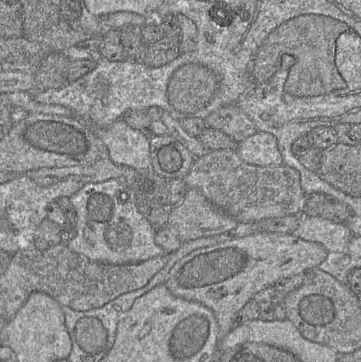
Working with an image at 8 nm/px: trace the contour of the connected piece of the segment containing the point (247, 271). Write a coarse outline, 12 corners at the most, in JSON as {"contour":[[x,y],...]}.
{"contour":[[256,232],[192,251],[173,295],[209,308],[221,340],[256,293],[318,268],[321,244]]}

